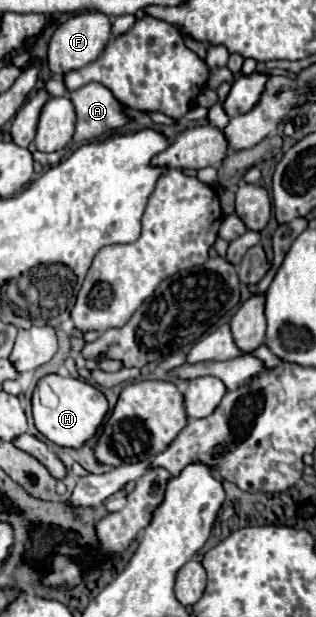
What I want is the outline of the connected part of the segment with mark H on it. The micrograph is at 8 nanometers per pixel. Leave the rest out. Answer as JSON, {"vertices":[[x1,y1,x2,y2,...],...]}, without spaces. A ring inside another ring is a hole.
{"vertices":[[47,374,37,382,33,390,31,406,33,406,33,418,37,430,51,442,71,448,79,448,83,446,85,440,95,436,101,420,107,414,107,400,97,388,93,388,85,380,71,376,65,378,59,374]]}

